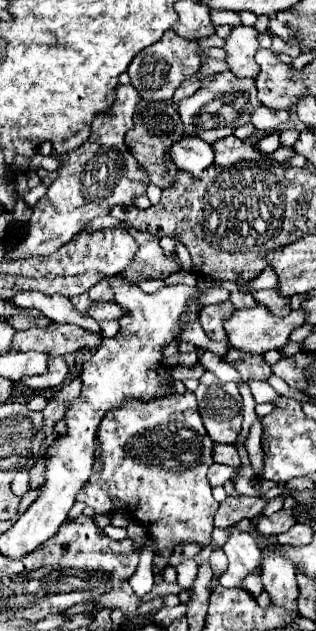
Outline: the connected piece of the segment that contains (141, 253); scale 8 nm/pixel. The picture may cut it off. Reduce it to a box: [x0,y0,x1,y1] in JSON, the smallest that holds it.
[122,224,180,280]

